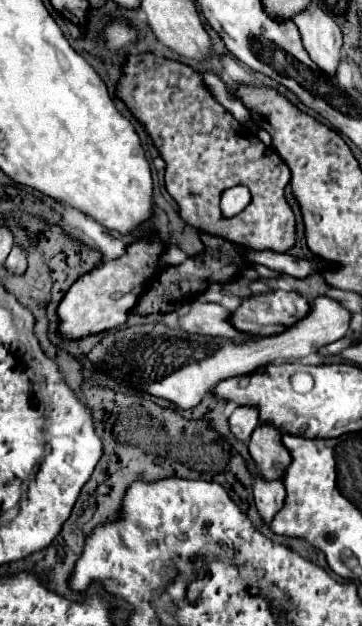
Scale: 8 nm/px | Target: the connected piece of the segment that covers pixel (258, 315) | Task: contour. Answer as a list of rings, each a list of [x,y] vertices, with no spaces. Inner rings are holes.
[[[267,292],[257,294],[233,312],[235,328],[251,336],[275,336],[291,328],[309,314],[309,300],[299,292]]]

